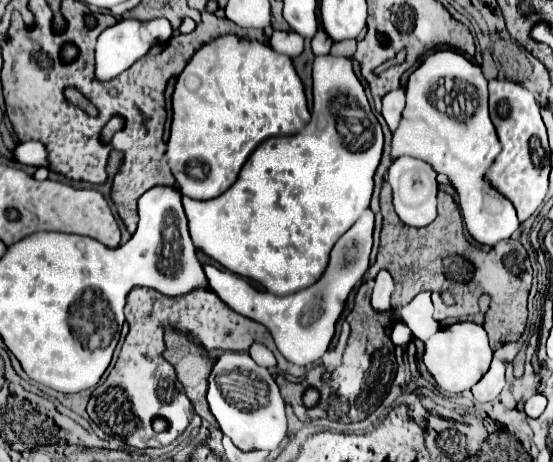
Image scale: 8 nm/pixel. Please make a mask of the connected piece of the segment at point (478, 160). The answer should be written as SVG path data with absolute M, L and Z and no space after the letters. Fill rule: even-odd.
M438 50L420 64L418 70L414 70L406 84L406 108L402 112L400 126L392 132L392 158L400 156L412 156L428 162L438 174L446 174L452 182L452 188L458 194L458 208L464 220L466 230L470 236L486 246L494 246L500 240L508 240L516 228L520 226L516 218L516 210L508 198L504 198L498 190L492 188L486 180L486 170L492 166L496 156L500 154L500 140L496 136L494 124L488 116L488 88L486 78L482 76L480 66L466 60L462 54L456 54L454 50ZM440 78L462 78L478 88L478 100L480 106L476 112L466 118L464 122L458 122L456 118L450 118L446 112L436 110L436 106L430 104L428 92L430 84L436 84Z

